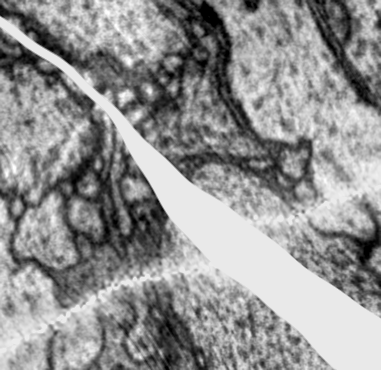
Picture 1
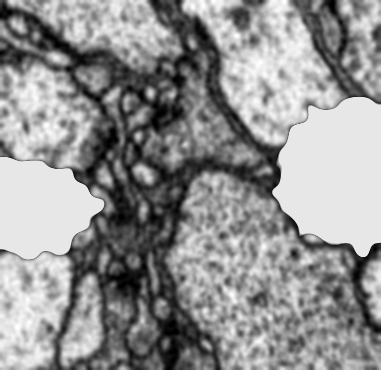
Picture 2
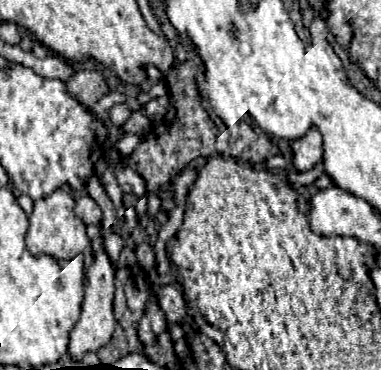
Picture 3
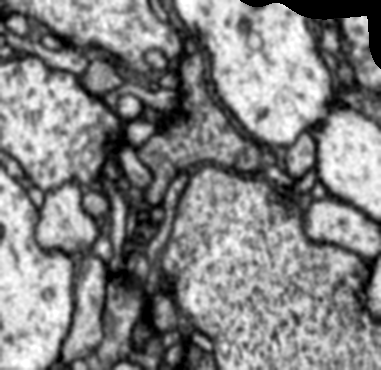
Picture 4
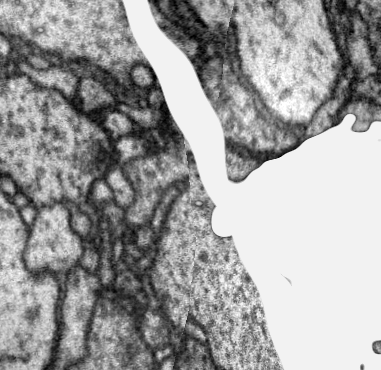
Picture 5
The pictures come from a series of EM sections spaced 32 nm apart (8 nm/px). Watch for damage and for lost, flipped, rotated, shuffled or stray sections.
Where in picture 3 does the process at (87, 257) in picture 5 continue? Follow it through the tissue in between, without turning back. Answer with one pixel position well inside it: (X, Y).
(115, 243)

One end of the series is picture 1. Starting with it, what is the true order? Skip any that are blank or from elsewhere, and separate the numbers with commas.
1, 2, 3, 4, 5

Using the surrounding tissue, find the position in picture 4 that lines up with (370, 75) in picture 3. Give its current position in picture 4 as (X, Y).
(360, 84)

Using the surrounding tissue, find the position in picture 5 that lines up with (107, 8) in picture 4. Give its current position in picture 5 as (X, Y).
(94, 26)

